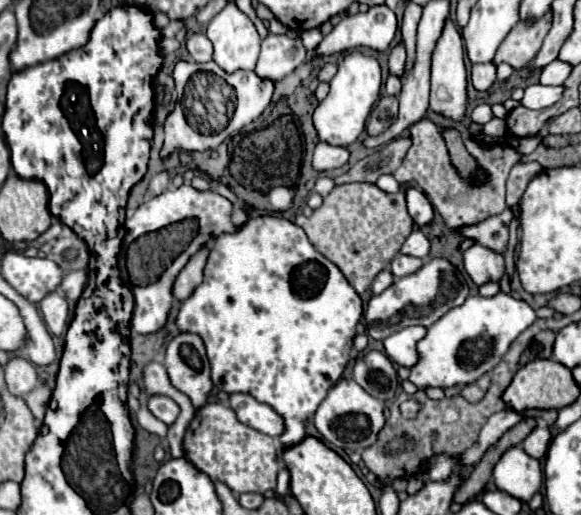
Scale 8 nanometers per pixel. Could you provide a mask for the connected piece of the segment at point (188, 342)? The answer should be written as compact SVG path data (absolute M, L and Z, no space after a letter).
M179 333L171 339L165 355L165 369L171 383L191 397L199 409L205 405L207 395L213 387L205 345L199 335Z

